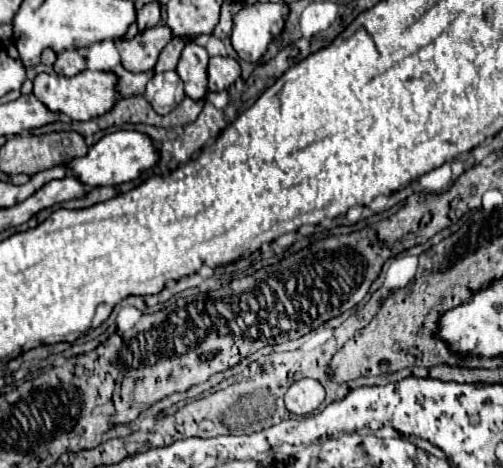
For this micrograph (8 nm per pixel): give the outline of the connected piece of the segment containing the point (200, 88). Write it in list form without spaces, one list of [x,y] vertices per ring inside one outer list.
[[[193,41],[185,45],[177,63],[177,73],[185,83],[185,93],[189,97],[203,99],[207,91],[207,69],[205,69],[207,61],[209,61],[209,55],[201,45]]]

